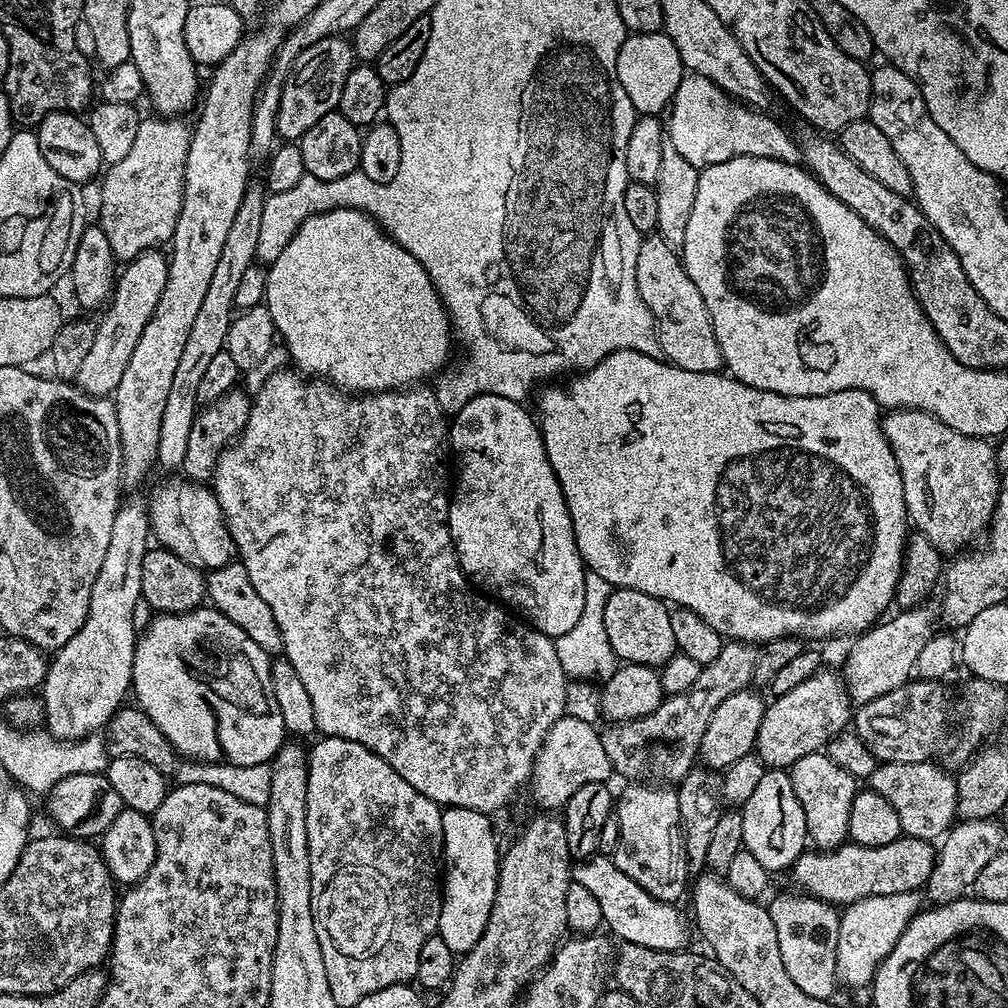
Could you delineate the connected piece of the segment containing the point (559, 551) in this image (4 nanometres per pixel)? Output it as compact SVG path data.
M482 392L470 402L466 402L466 406L462 406L462 410L458 410L451 417L448 440L450 441L451 455L454 457L454 487L450 492L448 506L448 529L460 569L464 571L464 575L468 577L469 581L477 589L485 588L492 598L499 601L501 605L507 606L513 613L519 614L542 634L555 638L566 634L566 630L574 630L574 626L578 626L578 618L582 615L582 605L586 603L586 578L584 577L586 569L576 545L574 530L570 522L570 510L566 506L562 486L550 466L550 458L546 458L544 439L540 436L539 423L534 419L533 413L531 416L524 407L525 405L519 400Z

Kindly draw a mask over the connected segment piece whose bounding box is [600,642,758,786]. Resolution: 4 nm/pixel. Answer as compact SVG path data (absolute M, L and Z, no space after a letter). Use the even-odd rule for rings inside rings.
M726 642L714 658L714 662L703 665L698 680L689 689L676 695L669 695L654 710L645 716L633 720L621 720L607 725L608 729L600 732L602 746L606 746L606 758L610 758L612 771L617 777L625 776L628 782L655 782L661 786L676 786L697 763L700 754L702 734L706 734L706 726L710 726L710 718L714 718L714 710L730 698L730 694L745 691L753 683L758 652L751 644L743 642Z

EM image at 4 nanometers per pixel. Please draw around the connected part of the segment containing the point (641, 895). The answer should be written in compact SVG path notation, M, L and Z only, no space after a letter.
M599 854L590 856L587 860L579 861L571 869L571 874L575 884L583 886L598 902L604 919L603 927L609 928L607 931L617 941L634 946L650 946L650 950L666 950L667 952L678 952L689 947L689 917L687 915L684 917L675 903L652 897L630 878L630 874L622 874L622 870L618 870L613 857Z

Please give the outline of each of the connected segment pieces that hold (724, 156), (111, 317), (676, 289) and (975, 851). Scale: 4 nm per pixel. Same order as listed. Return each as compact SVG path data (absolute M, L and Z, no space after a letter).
M686 74L678 90L670 97L672 113L666 116L666 140L690 166L709 168L718 162L730 162L730 158L753 156L774 158L778 162L800 164L799 143L774 120L767 111L741 104L728 96L710 78Z
M160 250L143 252L140 256L127 261L119 269L116 287L112 289L112 298L103 309L104 317L96 324L94 346L90 346L90 355L82 361L78 369L75 385L92 396L111 397L115 393L118 381L126 371L126 362L130 362L130 354L134 354L134 346L138 346L138 338L142 338L142 330L146 330L146 322L150 322L150 314L154 314L154 306L158 306L158 298L162 298L162 290L168 277L168 256Z
M648 234L641 239L634 282L638 282L638 294L656 323L660 356L687 372L720 372L724 368L724 359L718 338L714 338L710 310L706 310L698 286L694 286L690 274L686 274L681 255L670 250L659 234Z
M995 819L963 820L948 829L939 845L936 866L926 885L929 905L963 900L971 893L974 878L978 878L982 866L986 866L986 862L990 862L990 858L994 858L994 854L998 854L1005 847L1004 828L996 823L1000 822Z

